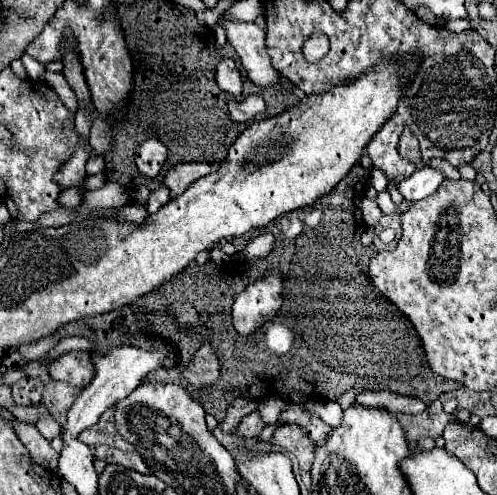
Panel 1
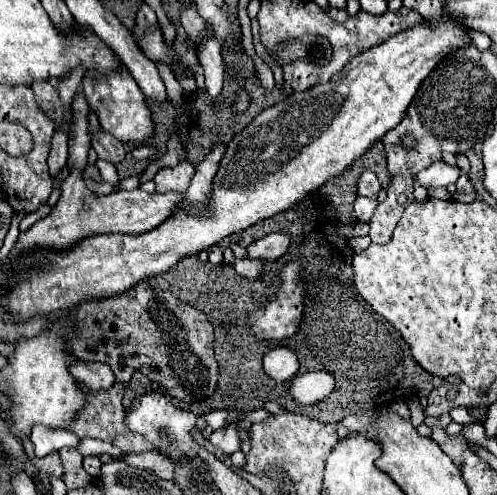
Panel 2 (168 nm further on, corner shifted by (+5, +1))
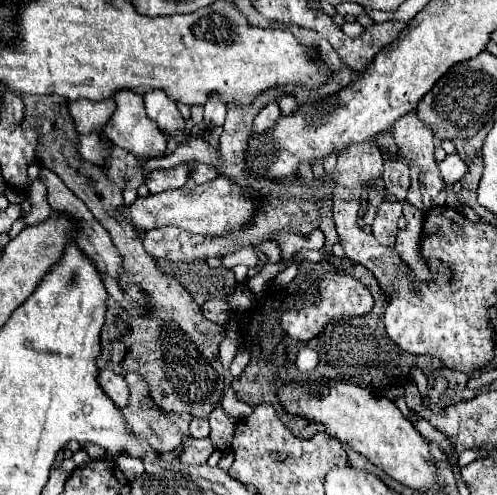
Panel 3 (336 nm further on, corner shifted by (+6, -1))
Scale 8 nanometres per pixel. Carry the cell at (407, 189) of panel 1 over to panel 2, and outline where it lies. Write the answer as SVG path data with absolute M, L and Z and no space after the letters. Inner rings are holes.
M444 160L440 162L434 162L432 166L424 168L422 172L416 174L416 180L424 186L424 188L438 188L438 186L448 186L448 184L454 184L460 176L460 168L458 166L450 166L446 164Z

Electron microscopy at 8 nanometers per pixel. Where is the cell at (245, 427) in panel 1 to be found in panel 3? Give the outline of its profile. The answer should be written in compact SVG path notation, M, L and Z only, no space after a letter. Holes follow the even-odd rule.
M203 438L203 440L187 440L185 448L181 452L181 462L185 464L203 464L207 462L207 458L215 452L215 446L211 442L211 438Z

